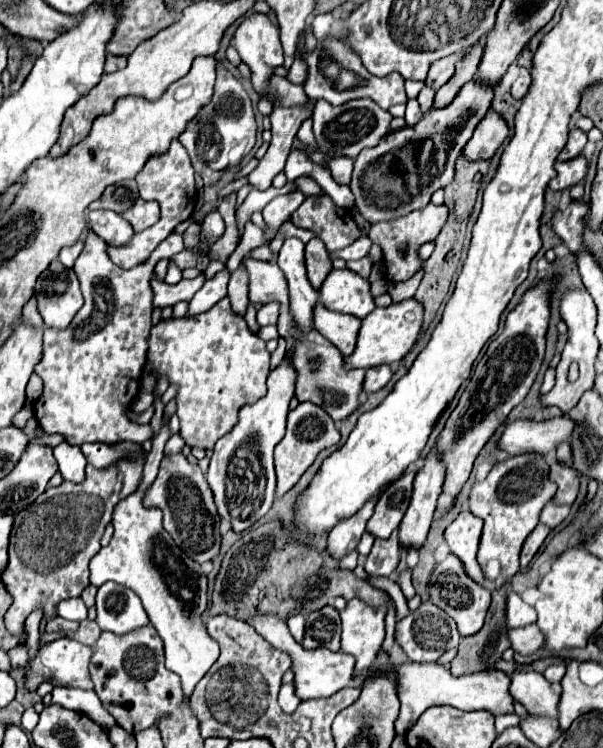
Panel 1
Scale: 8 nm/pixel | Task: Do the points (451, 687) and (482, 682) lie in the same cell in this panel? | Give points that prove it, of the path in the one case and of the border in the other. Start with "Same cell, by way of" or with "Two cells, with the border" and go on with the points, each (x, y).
Same cell, by way of (466, 682)

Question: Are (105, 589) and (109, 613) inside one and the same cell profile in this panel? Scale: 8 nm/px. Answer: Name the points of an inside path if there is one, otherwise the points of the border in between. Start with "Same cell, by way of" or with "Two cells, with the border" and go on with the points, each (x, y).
Same cell, by way of (100, 607), (105, 615)

